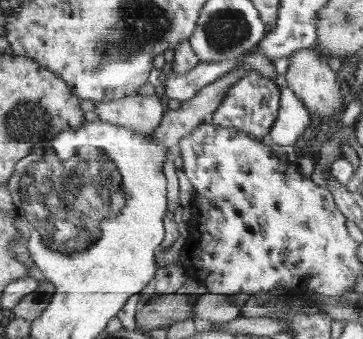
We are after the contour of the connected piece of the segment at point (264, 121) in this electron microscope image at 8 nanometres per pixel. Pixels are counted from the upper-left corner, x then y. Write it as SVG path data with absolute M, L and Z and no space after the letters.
M252 71L230 88L211 122L221 128L235 129L237 132L248 134L254 140L265 141L270 137L280 110L281 90L276 86L274 79Z

